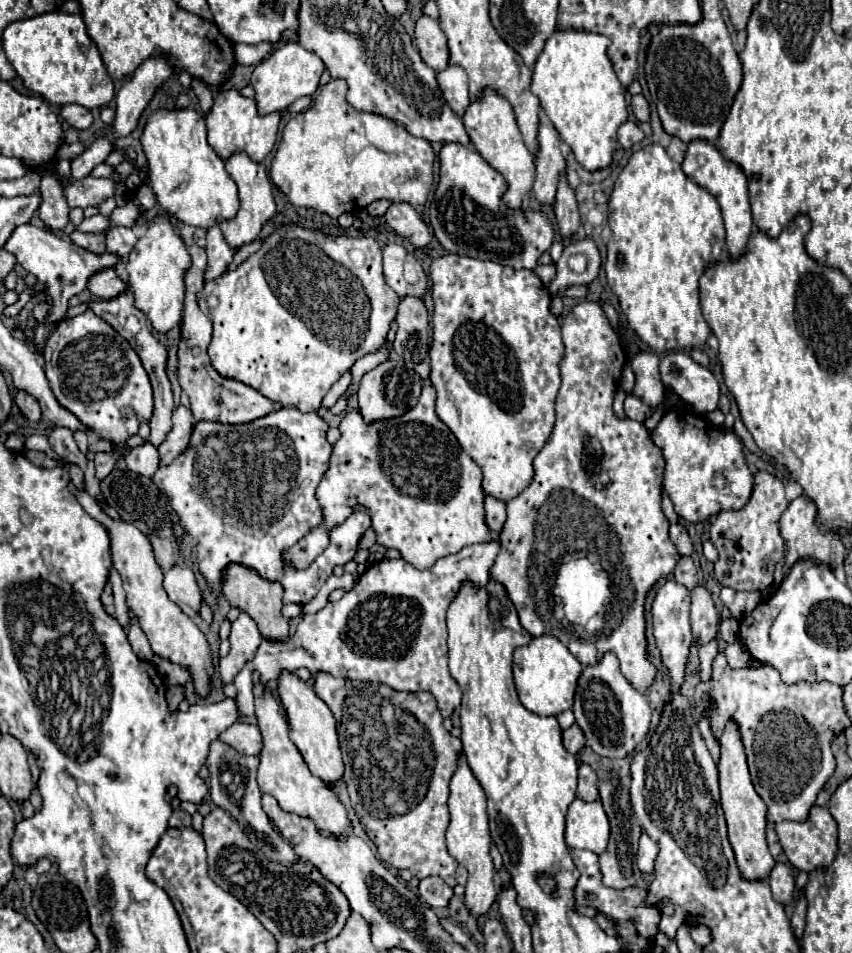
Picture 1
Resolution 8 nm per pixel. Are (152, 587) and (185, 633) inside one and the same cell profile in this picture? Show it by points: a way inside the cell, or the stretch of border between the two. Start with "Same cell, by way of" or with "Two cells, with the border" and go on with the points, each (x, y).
Same cell, by way of (186, 630)

